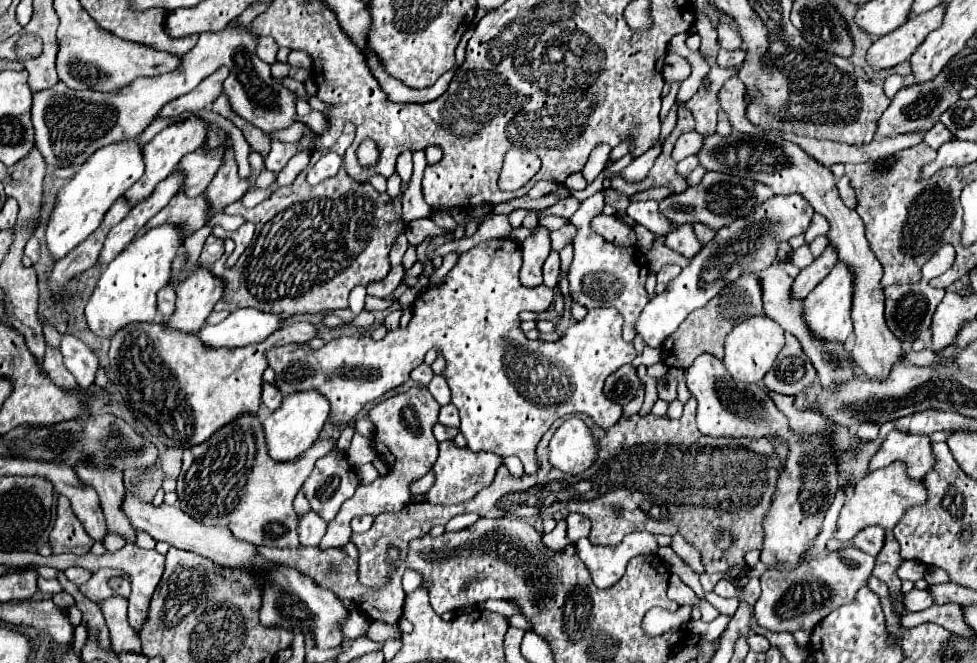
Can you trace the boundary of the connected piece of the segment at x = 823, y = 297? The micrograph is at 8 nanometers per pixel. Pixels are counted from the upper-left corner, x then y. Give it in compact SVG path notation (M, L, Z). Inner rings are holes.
M838 261L826 279L822 279L804 299L806 309L806 323L810 331L820 339L830 341L846 341L852 333L852 297L854 297L854 271Z

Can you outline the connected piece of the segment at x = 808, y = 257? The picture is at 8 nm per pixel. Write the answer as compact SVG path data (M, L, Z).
M802 245L800 249L796 249L792 255L790 255L790 259L788 259L790 263L794 263L794 265L798 265L800 269L804 269L804 267L808 267L812 261L814 261L814 257L812 257L812 253L810 253L810 249L808 249L808 245Z

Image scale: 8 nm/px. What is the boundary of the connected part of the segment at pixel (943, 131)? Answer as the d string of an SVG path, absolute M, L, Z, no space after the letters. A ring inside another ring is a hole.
M940 121L930 129L930 131L926 131L924 133L924 143L928 145L928 147L932 147L932 149L938 149L942 143L946 143L950 137L954 137Z

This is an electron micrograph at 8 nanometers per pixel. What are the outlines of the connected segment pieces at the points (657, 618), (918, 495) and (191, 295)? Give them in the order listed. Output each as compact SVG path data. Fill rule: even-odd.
M684 605L680 607L676 613L664 611L664 609L650 609L642 621L642 629L650 635L650 637L658 637L664 635L670 629L686 629L688 621L690 621L690 611L692 607Z
M894 461L888 467L872 471L868 477L864 477L864 481L856 483L852 497L844 503L844 507L840 511L836 539L852 541L862 529L866 529L870 525L880 525L886 531L892 531L910 507L924 505L926 501L928 501L928 489L926 489L924 477L922 479L910 477L906 463Z
M198 265L198 269L194 269L194 273L190 273L176 289L176 311L166 323L174 329L196 333L212 313L214 303L222 297L222 285L218 275L210 273L206 265Z

